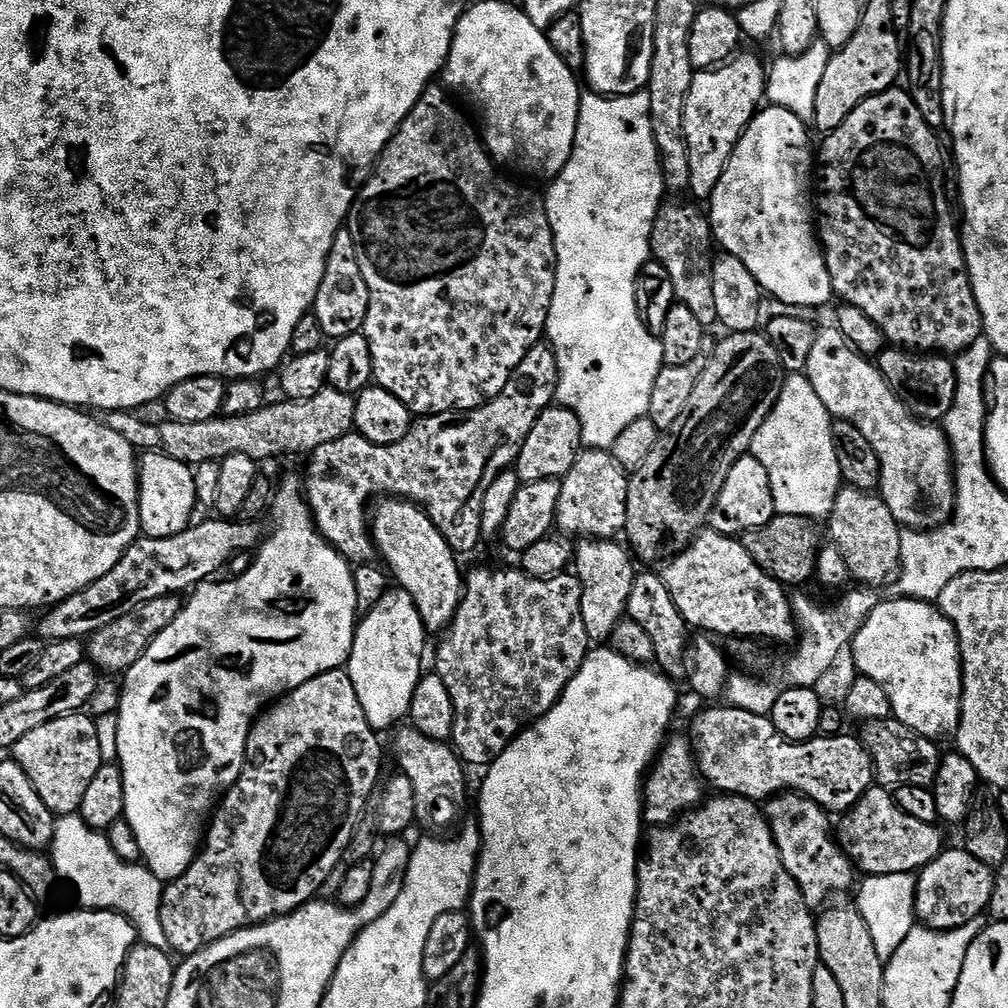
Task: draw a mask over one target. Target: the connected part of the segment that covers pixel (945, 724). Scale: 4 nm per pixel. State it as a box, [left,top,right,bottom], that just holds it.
[850,598,964,738]

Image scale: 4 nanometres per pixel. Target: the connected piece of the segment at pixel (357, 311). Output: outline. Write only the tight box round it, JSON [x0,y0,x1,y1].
[311,226,370,342]

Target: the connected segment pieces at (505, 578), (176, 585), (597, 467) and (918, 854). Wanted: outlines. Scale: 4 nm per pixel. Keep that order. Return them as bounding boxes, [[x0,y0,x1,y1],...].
[[435,568,590,766],[38,518,261,642],[556,448,629,540],[834,786,946,876]]

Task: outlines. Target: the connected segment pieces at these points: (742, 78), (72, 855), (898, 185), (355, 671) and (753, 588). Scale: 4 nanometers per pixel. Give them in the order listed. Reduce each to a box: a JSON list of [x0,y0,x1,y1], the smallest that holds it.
[[684,56,765,201],[50,814,167,949],[814,86,984,354],[346,590,426,734],[662,530,798,644]]

